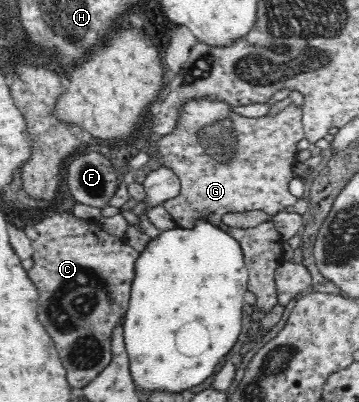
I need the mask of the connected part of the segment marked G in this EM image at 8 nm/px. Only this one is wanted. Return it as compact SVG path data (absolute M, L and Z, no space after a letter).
M211 97L188 99L180 107L174 131L153 140L153 156L156 156L160 165L171 169L181 183L178 195L162 203L172 220L180 227L191 228L196 217L204 217L212 224L224 225L224 213L259 210L274 218L278 213L285 211L286 207L296 204L297 197L288 192L287 185L293 177L295 153L298 152L296 145L304 139L303 108L291 102L278 113L263 117L245 117L236 113L234 108L226 101Z

